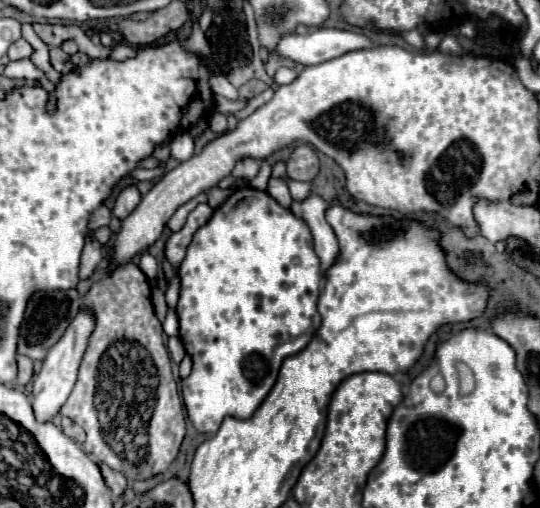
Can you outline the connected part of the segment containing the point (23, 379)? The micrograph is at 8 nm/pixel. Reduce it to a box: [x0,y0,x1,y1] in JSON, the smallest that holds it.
[16,355,34,385]

